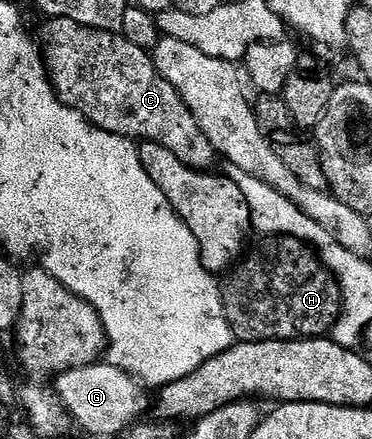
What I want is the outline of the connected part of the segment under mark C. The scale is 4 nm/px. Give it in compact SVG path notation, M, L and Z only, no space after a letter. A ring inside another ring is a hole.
M53 16L43 21L45 24L40 28L40 36L38 35L38 47L44 57L44 66L48 69L48 79L52 81L52 88L56 92L56 97L63 102L67 108L72 108L76 112L81 112L83 116L90 121L93 128L101 128L115 136L126 136L133 142L147 142L157 144L158 146L166 146L166 150L170 150L170 154L174 154L174 158L178 158L186 166L197 170L211 169L211 164L218 160L214 146L210 142L210 138L206 138L202 134L202 130L198 126L198 122L194 118L194 114L190 114L190 110L182 102L182 98L174 86L170 86L170 82L166 82L166 78L162 78L162 74L156 70L156 61L150 55L150 52L139 46L134 46L128 42L127 38L119 32L103 32L97 28L90 26L82 26L78 22L74 22L70 18L62 18L61 16Z

